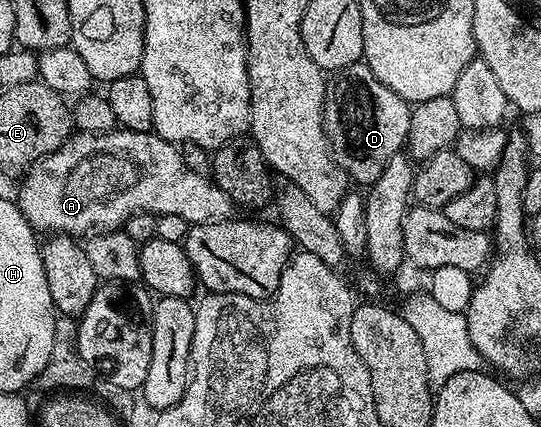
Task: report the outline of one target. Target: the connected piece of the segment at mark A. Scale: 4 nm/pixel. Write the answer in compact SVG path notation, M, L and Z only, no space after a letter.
M116 127L110 133L76 132L50 157L42 157L32 165L22 181L17 204L32 229L43 235L83 239L96 233L110 233L126 226L135 213L181 215L181 219L189 223L226 221L232 216L233 210L229 195L225 195L225 191L221 191L208 178L197 175L197 171L189 171L183 162L182 152L154 131L138 133Z

